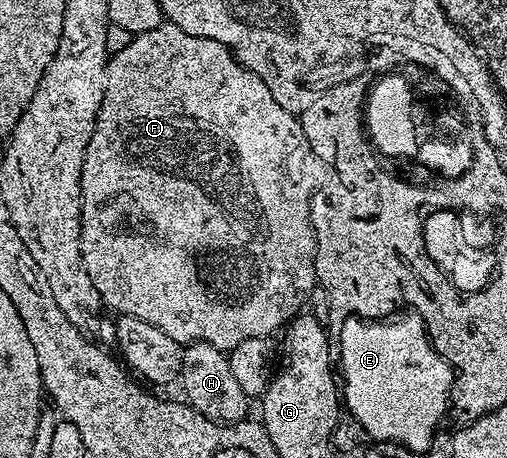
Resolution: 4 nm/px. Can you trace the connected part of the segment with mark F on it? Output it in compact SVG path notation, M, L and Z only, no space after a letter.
M165 21L154 32L142 32L135 35L120 51L111 55L108 63L108 75L106 76L106 92L102 100L102 108L98 112L98 120L94 128L94 136L90 138L86 152L86 160L82 172L82 184L80 185L80 239L82 240L82 254L86 264L86 272L90 272L90 280L94 280L94 288L98 288L101 303L112 310L116 310L117 315L129 314L138 320L146 320L146 324L154 324L154 328L162 328L166 336L174 336L181 344L194 342L205 342L206 344L216 345L218 349L228 354L231 371L234 372L238 379L242 391L248 394L249 399L256 400L268 391L268 385L274 377L274 367L278 362L278 346L271 342L270 339L264 338L267 334L283 331L288 323L305 309L304 301L312 294L312 289L317 289L316 281L316 236L312 233L312 203L309 201L313 193L312 185L319 180L320 174L316 171L318 167L317 159L314 157L310 148L310 140L306 140L306 132L302 132L302 124L299 117L284 107L285 103L270 92L270 88L254 72L247 70L236 58L232 51L227 50L218 40L206 40L202 36L190 36L190 32L182 32L173 22Z

